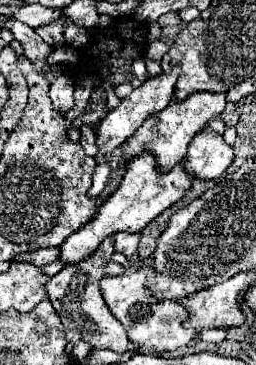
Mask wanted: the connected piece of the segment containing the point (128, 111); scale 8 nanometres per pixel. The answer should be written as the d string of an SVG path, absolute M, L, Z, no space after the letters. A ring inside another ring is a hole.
M175 66L169 74L159 74L147 82L143 82L139 88L135 88L127 98L121 100L121 104L111 110L99 124L97 128L97 148L99 148L99 154L111 154L117 146L121 146L127 138L131 138L137 128L153 114L161 112L171 100L173 100L173 92L175 92L175 82L179 78L179 66Z

